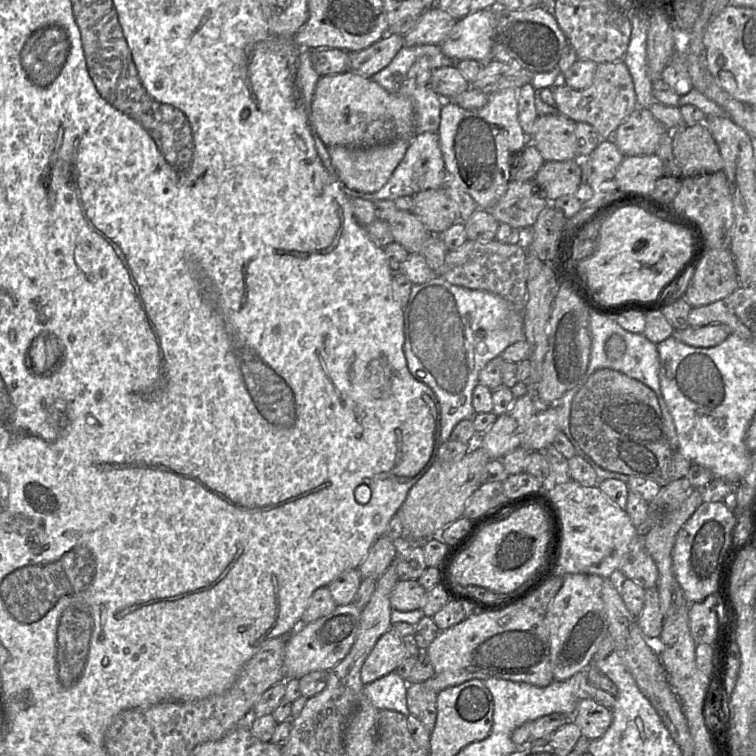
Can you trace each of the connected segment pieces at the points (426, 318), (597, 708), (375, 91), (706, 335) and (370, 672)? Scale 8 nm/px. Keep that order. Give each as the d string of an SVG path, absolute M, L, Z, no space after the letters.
M440 276L422 284L413 284L404 307L404 354L410 373L426 384L435 394L440 412L441 444L449 440L454 427L462 420L473 418L474 388L479 384L480 371L507 347L524 340L523 311L518 310L498 294L453 285Z
M591 698L579 701L572 721L580 728L584 737L599 739L612 723L612 711Z
M351 71L319 78L309 120L315 133L328 147L369 149L397 140L411 141L416 135L414 106L408 97L389 93L371 78Z
M711 324L703 327L689 325L684 330L674 330L672 336L688 346L710 348L721 344L731 334L727 325Z
M391 628L376 642L361 668L361 680L364 685L396 671L405 655L402 637Z

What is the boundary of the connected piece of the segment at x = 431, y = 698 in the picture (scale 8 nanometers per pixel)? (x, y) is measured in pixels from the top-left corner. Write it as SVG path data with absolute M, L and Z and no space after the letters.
M423 682L408 684L406 694L408 710L431 733L437 720L437 695L438 693L428 689Z

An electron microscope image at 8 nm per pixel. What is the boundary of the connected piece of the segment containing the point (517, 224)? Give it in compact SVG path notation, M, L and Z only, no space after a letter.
M510 181L504 195L487 210L500 224L508 224L520 230L529 229L536 222L540 212L549 206L549 201L539 194L533 181Z

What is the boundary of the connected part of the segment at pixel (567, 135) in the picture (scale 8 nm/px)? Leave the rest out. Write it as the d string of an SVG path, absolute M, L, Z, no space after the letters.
M558 113L538 116L528 137L545 162L576 159L575 122Z

